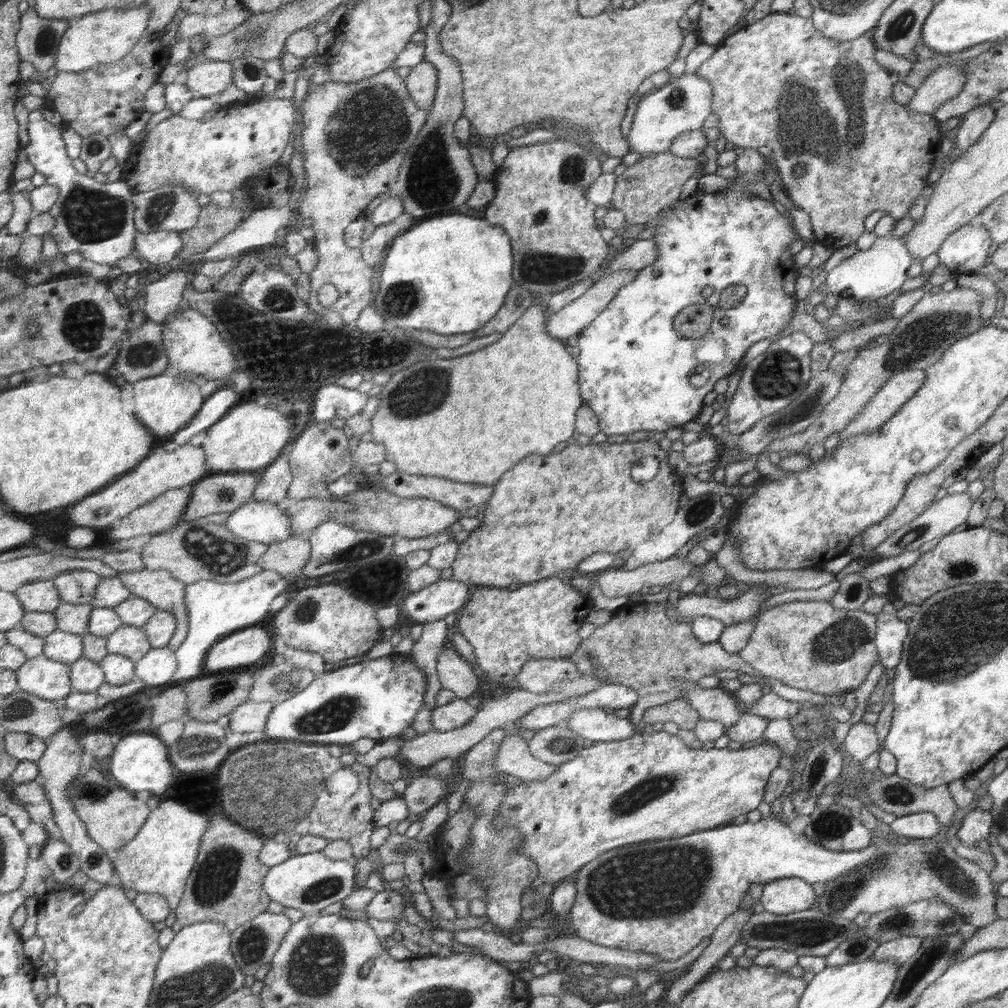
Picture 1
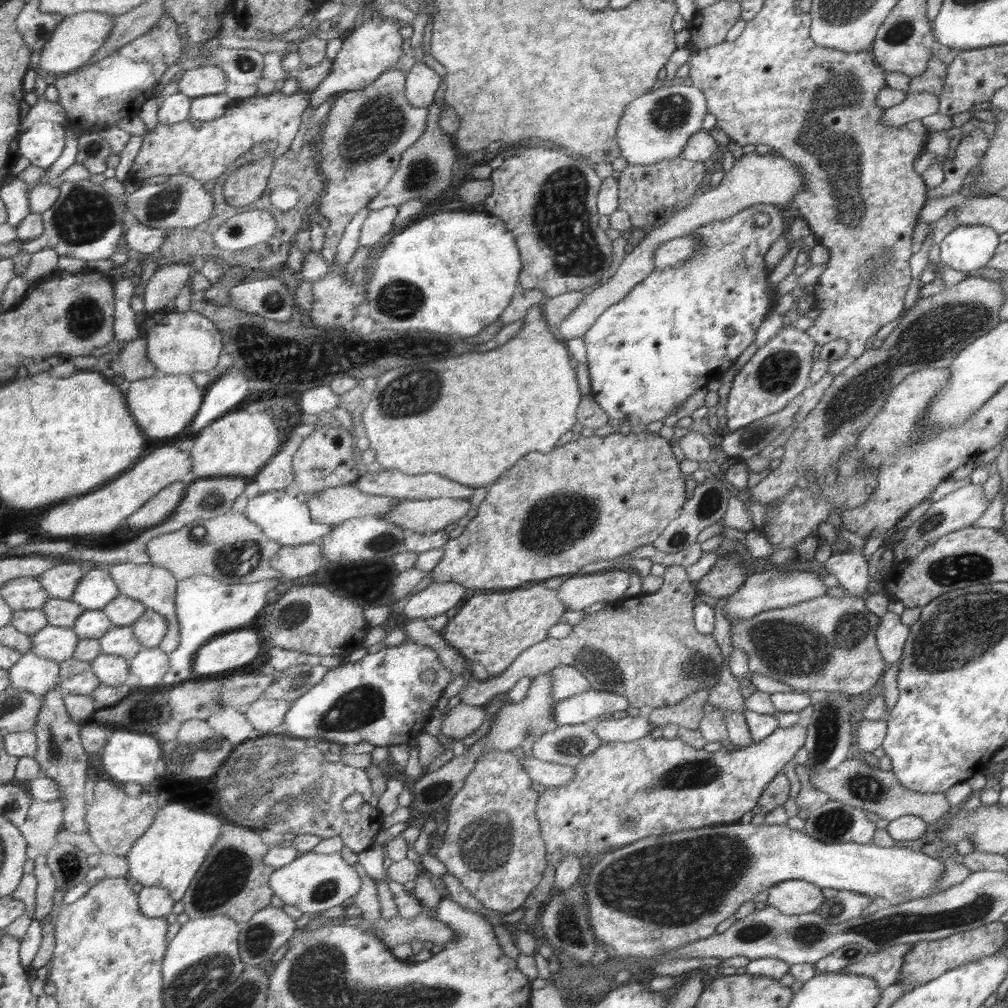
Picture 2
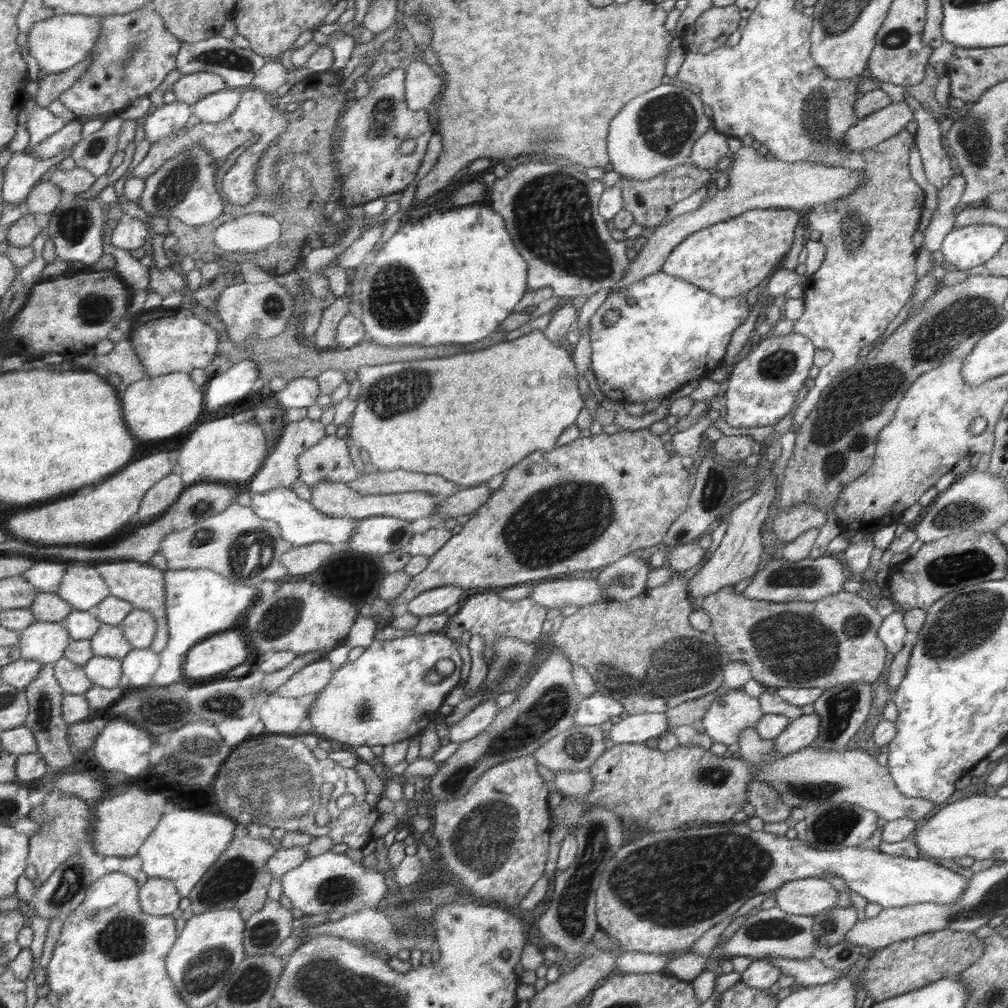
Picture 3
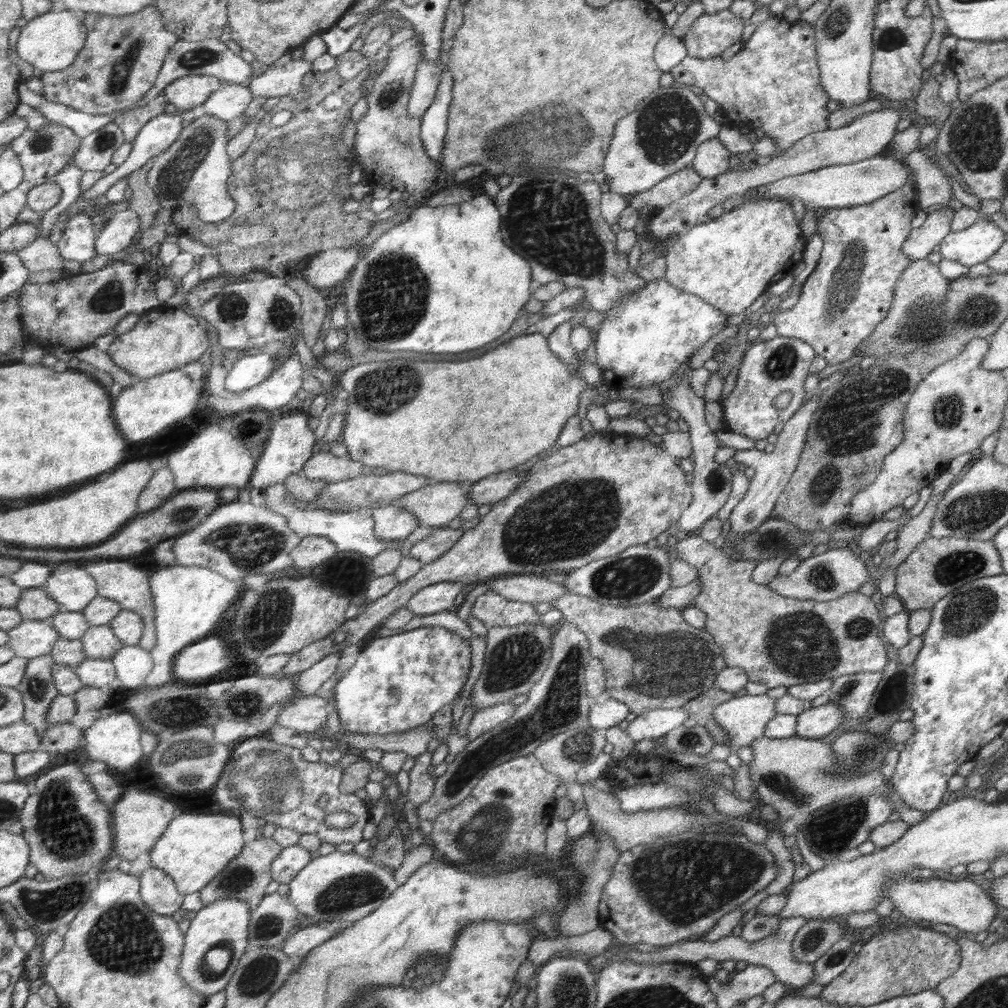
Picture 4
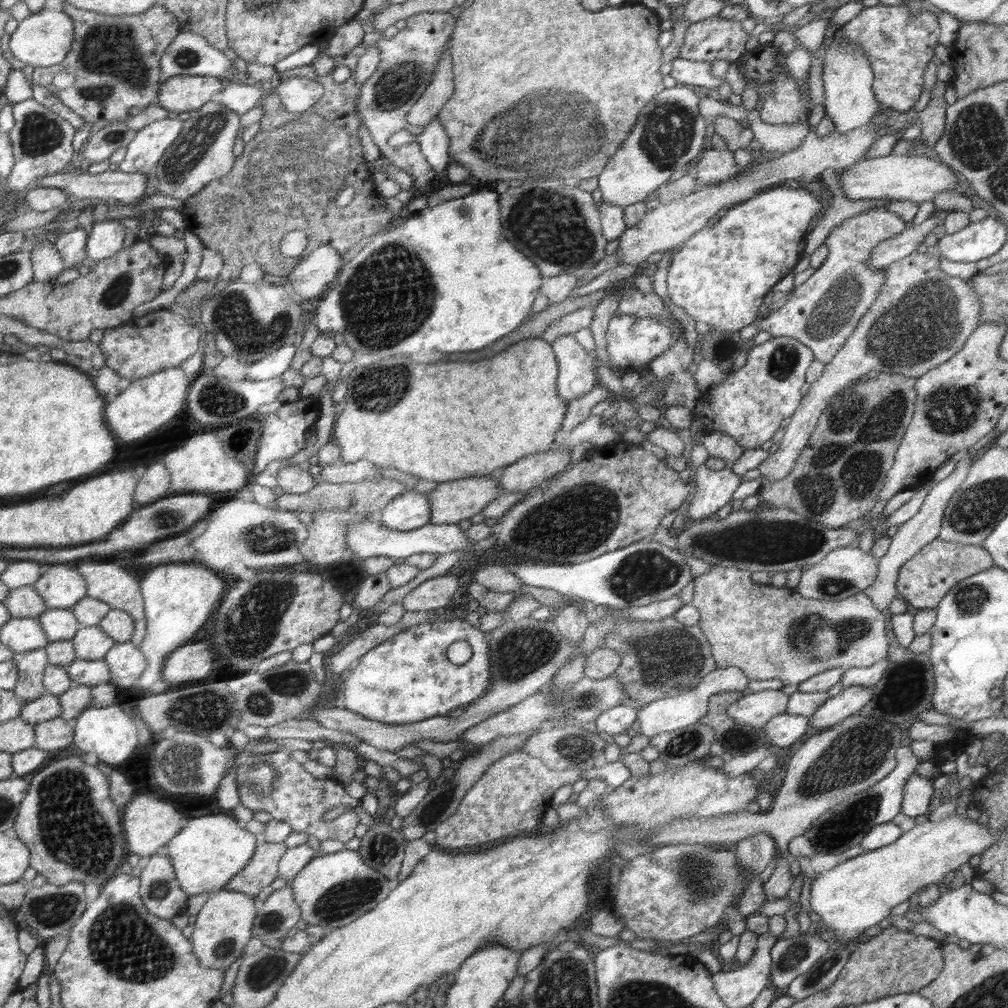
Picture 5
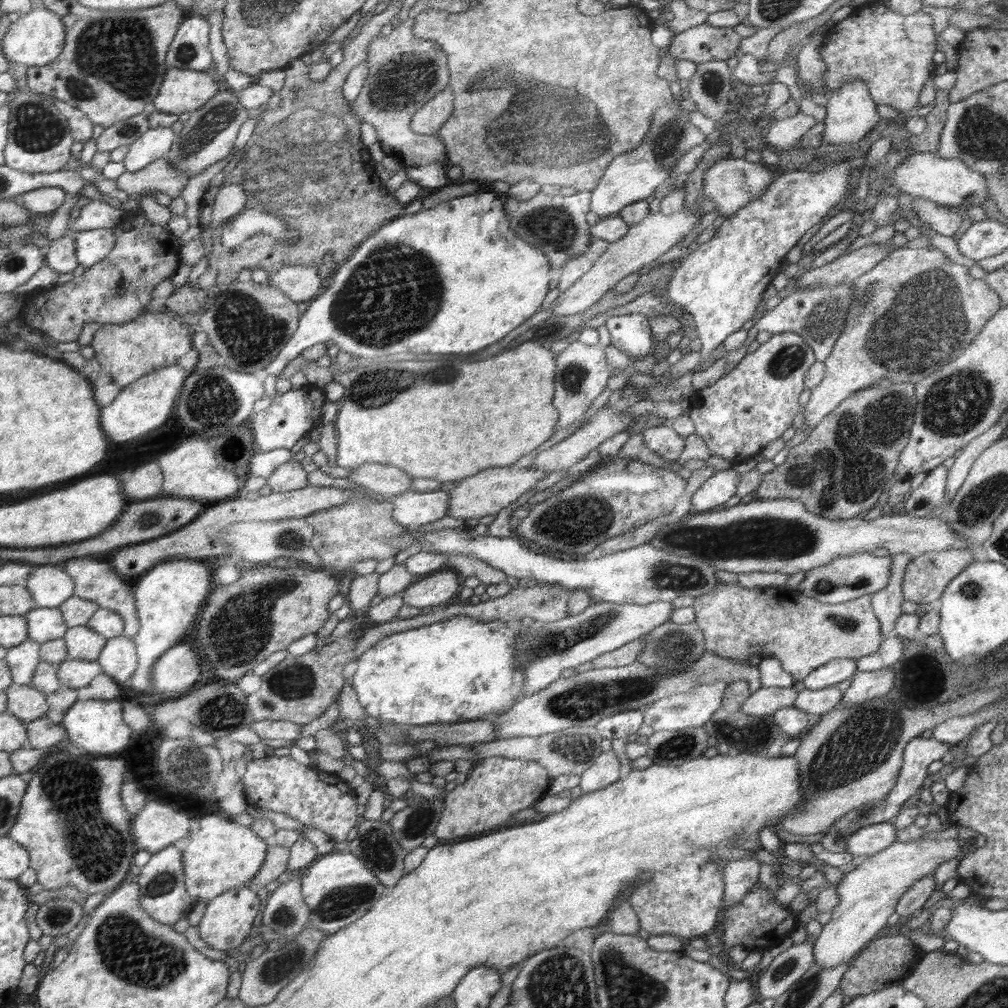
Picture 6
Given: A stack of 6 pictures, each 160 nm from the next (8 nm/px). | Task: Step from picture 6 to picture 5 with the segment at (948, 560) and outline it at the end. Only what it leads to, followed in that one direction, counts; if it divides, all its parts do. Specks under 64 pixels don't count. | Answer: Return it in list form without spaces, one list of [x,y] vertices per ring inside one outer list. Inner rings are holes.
[[[936,537],[902,565],[897,594],[909,604],[911,611],[934,609],[955,584],[990,567],[994,567],[993,558],[981,545],[946,542]]]

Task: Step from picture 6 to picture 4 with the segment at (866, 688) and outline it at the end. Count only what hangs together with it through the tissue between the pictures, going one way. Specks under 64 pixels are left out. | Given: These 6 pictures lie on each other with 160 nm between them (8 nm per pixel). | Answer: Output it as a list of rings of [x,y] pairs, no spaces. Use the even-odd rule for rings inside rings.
[[[826,703],[805,709],[798,714],[795,736],[798,738],[819,739],[836,730],[845,717],[845,710],[836,703]]]

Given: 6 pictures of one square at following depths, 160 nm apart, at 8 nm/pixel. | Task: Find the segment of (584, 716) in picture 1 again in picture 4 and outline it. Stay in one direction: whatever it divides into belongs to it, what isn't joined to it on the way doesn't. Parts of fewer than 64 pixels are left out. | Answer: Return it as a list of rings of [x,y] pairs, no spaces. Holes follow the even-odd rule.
[[[659,708],[639,714],[625,730],[637,743],[644,738],[660,741],[662,736],[685,724],[689,712],[684,709]]]

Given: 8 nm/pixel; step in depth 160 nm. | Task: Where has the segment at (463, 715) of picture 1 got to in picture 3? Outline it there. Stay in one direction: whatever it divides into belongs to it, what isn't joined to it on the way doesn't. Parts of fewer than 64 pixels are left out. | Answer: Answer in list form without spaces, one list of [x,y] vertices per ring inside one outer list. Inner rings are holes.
[[[488,698],[449,728],[448,739],[461,743],[476,738],[497,718],[499,710],[495,699]]]

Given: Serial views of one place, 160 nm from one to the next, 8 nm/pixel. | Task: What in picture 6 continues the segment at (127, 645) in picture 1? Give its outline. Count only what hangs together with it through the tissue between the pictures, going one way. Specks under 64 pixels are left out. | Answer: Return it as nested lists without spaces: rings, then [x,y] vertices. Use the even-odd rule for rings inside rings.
[[[86,625],[69,628],[62,639],[66,642],[67,658],[70,660],[96,661],[107,642],[107,638]]]

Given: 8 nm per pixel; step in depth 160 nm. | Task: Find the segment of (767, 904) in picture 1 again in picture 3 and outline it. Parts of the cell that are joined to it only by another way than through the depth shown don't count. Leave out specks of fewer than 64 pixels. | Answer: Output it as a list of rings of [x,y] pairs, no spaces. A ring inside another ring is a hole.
[[[822,878],[792,880],[777,888],[774,896],[777,907],[792,915],[813,917],[837,907],[837,890]]]

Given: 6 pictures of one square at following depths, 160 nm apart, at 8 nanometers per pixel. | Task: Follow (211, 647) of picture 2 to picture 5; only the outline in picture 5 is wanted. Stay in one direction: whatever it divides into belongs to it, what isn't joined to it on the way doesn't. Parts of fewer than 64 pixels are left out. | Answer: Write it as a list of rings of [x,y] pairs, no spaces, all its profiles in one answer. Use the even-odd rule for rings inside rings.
[[[194,642],[170,654],[163,675],[170,686],[202,680],[214,670],[216,654],[210,652],[208,642]]]

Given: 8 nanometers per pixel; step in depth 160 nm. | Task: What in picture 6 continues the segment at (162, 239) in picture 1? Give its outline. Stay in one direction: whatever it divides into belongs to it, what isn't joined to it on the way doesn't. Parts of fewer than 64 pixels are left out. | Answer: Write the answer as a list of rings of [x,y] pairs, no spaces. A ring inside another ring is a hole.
[[[96,228],[77,232],[75,235],[75,255],[86,268],[100,263],[116,244],[112,228]]]

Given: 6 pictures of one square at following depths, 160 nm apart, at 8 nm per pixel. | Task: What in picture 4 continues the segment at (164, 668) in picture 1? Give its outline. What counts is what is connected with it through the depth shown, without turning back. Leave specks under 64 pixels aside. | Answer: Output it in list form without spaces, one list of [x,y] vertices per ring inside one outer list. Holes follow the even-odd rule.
[[[124,645],[123,648],[120,648],[120,650],[118,650],[111,658],[111,661],[115,666],[116,681],[122,682],[124,688],[136,688],[136,686],[142,686],[144,679],[148,676],[148,673],[153,667],[153,660],[150,653],[143,650],[139,645]]]

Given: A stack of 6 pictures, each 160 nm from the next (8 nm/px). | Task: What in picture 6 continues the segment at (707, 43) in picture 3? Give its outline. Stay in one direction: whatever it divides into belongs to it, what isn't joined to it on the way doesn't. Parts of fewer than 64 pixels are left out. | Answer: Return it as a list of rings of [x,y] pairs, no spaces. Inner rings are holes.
[[[707,23],[675,35],[668,45],[669,55],[675,60],[691,60],[696,63],[710,62],[711,60],[728,60],[737,56],[741,36],[732,28],[717,28]]]

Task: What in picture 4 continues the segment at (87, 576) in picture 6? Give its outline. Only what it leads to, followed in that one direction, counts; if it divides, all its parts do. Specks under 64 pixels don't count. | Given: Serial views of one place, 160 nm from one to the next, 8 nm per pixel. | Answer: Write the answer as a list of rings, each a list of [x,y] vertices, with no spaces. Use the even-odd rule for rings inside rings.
[[[124,560],[96,562],[96,564],[87,564],[84,567],[95,578],[98,594],[102,598],[116,600],[124,610],[133,610],[142,617],[144,630],[138,645],[148,652],[154,649],[156,646],[154,605],[150,586],[148,586],[148,574],[144,570],[140,570],[140,567],[132,566],[132,562],[128,564]]]

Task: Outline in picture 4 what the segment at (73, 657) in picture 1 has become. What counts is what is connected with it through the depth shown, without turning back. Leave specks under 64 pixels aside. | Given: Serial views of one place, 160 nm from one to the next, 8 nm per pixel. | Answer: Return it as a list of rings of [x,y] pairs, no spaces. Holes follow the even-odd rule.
[[[51,618],[44,620],[23,620],[18,626],[7,630],[7,635],[7,646],[11,650],[14,650],[15,656],[29,659],[48,655],[52,652],[54,644],[56,644],[60,638],[60,633],[57,632]]]

